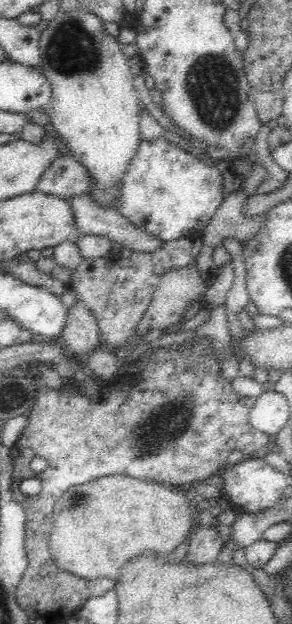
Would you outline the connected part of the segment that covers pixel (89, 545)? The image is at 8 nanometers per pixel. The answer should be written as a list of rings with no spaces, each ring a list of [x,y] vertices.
[[[120,474],[104,476],[104,478],[96,478],[88,484],[71,486],[57,500],[52,512],[53,527],[49,532],[48,546],[54,563],[61,570],[66,570],[88,581],[101,577],[118,581],[120,570],[132,558],[136,558],[144,552],[167,555],[176,550],[176,546],[188,538],[188,534],[190,534],[188,530],[192,530],[193,534],[196,517],[197,512],[192,506],[190,507],[188,500],[182,494],[166,488],[164,484]]]

